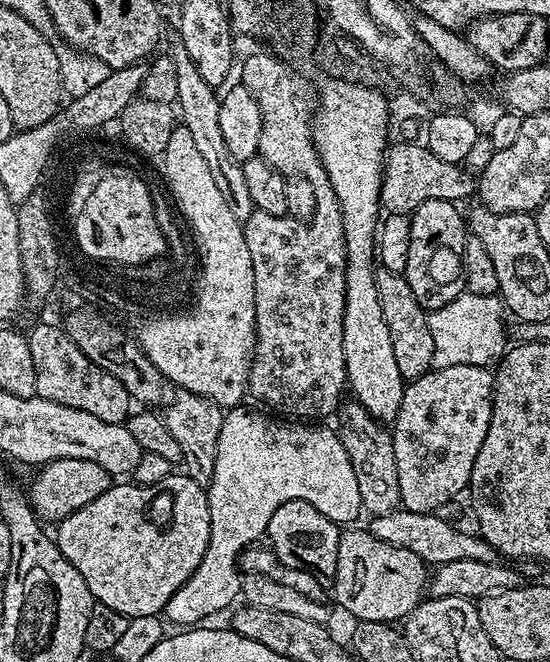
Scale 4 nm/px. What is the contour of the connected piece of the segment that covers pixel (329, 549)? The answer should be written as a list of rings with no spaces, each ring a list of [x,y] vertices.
[[[291,500],[282,502],[278,510],[274,510],[274,518],[270,518],[266,540],[272,543],[276,556],[288,568],[296,572],[305,572],[313,576],[322,587],[331,589],[336,582],[338,570],[338,542],[341,529],[326,514],[314,510],[310,502]]]

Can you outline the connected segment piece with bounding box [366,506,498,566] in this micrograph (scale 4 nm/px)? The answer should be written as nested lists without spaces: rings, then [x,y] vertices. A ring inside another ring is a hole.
[[[403,506],[390,514],[371,517],[366,524],[367,531],[382,542],[390,542],[390,546],[398,546],[402,550],[410,550],[410,554],[418,554],[425,565],[435,566],[446,562],[458,562],[458,558],[474,558],[474,562],[497,563],[498,554],[485,542],[483,536],[463,532],[451,520],[438,518],[435,512],[411,512]]]

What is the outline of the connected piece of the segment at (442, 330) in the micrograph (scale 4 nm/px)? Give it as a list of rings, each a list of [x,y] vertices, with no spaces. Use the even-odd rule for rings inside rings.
[[[466,290],[454,302],[441,308],[433,308],[427,313],[430,334],[434,338],[433,369],[446,366],[488,366],[505,351],[506,309],[499,297],[475,296]],[[493,359],[493,360],[492,360]],[[492,360],[492,361],[491,361]]]

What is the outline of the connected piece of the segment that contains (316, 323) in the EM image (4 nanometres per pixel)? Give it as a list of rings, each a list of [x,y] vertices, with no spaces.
[[[331,189],[328,196],[335,196],[332,204],[324,200],[324,196],[316,196],[316,209],[312,219],[296,220],[294,217],[275,216],[265,212],[252,211],[250,218],[243,221],[246,246],[250,249],[250,262],[254,266],[254,314],[256,315],[256,345],[252,351],[252,365],[248,375],[248,387],[251,395],[261,400],[265,409],[284,418],[299,418],[304,422],[320,422],[323,416],[337,411],[342,402],[340,395],[346,392],[348,375],[346,374],[346,358],[342,354],[342,318],[346,310],[346,242],[342,230],[342,210],[338,206],[338,198]]]

